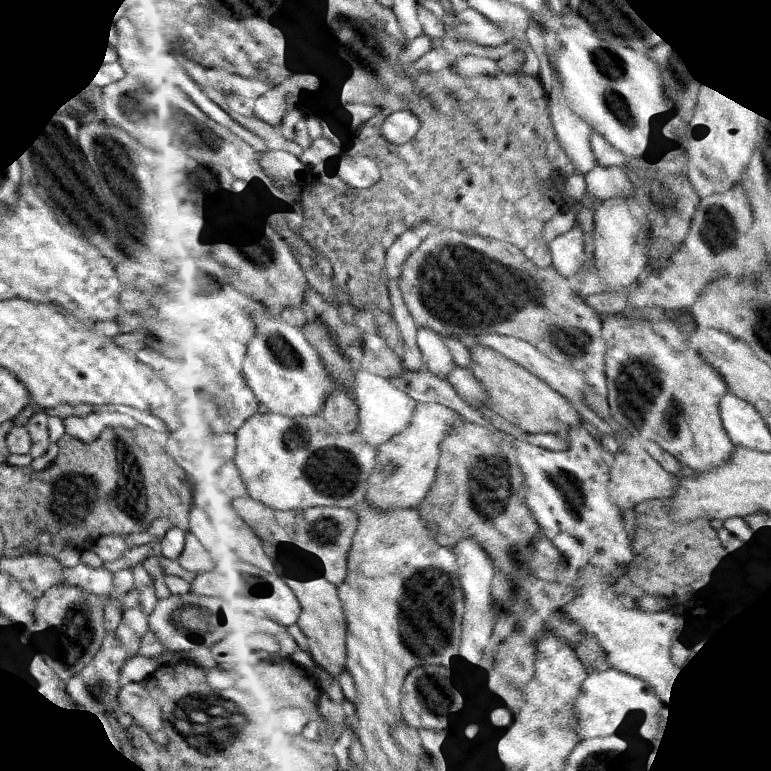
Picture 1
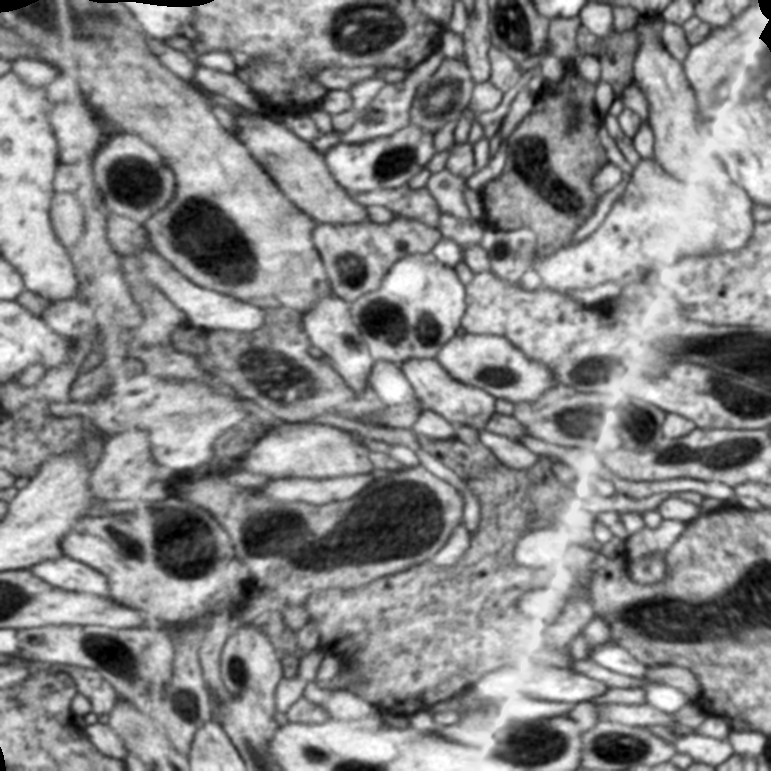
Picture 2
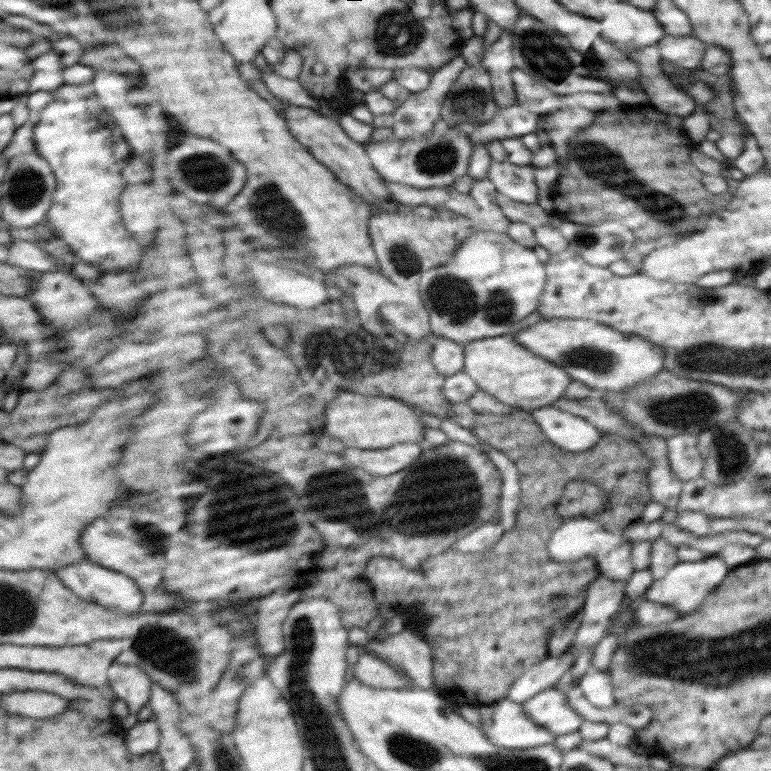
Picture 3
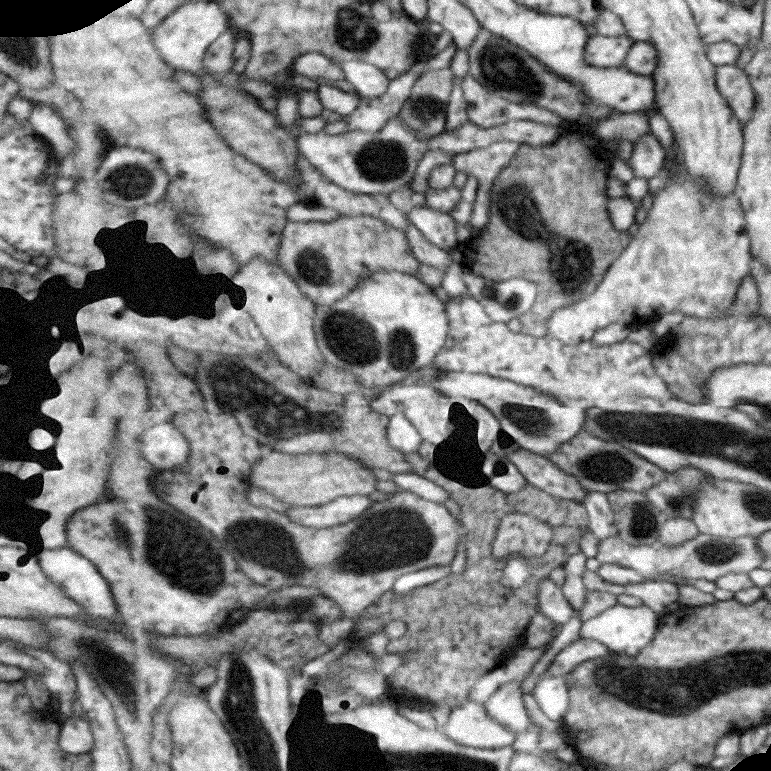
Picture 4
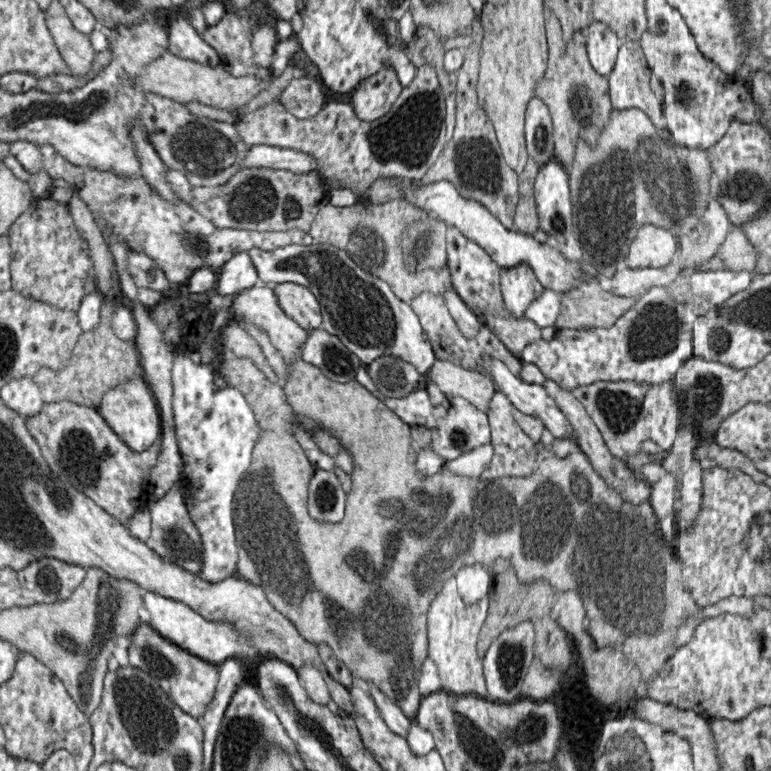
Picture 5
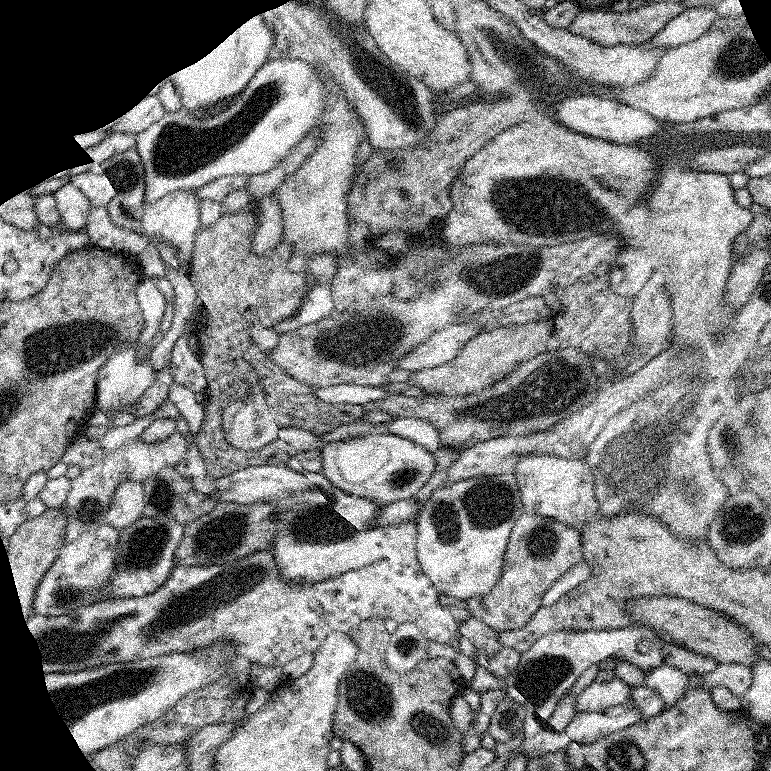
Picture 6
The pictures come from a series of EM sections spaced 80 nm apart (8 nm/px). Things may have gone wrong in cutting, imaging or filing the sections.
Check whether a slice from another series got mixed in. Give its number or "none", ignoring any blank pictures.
5

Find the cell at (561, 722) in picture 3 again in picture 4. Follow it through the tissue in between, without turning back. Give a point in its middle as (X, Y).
(507, 707)

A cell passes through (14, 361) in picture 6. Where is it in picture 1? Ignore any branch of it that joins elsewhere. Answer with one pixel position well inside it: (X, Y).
(480, 153)

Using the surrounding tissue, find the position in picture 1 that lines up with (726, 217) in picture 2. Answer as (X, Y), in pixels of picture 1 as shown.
(12, 327)

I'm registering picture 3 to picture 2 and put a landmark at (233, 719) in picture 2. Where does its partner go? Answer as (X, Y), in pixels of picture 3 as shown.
(291, 676)

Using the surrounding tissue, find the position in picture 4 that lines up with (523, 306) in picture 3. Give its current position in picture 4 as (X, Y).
(428, 353)

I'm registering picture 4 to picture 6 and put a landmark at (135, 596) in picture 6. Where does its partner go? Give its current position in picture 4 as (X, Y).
(714, 471)

